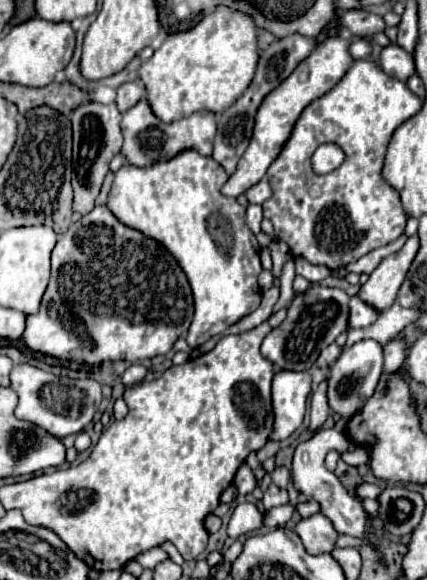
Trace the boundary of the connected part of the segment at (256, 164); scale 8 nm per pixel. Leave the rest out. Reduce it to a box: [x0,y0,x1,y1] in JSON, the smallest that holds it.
[222,36,356,198]

